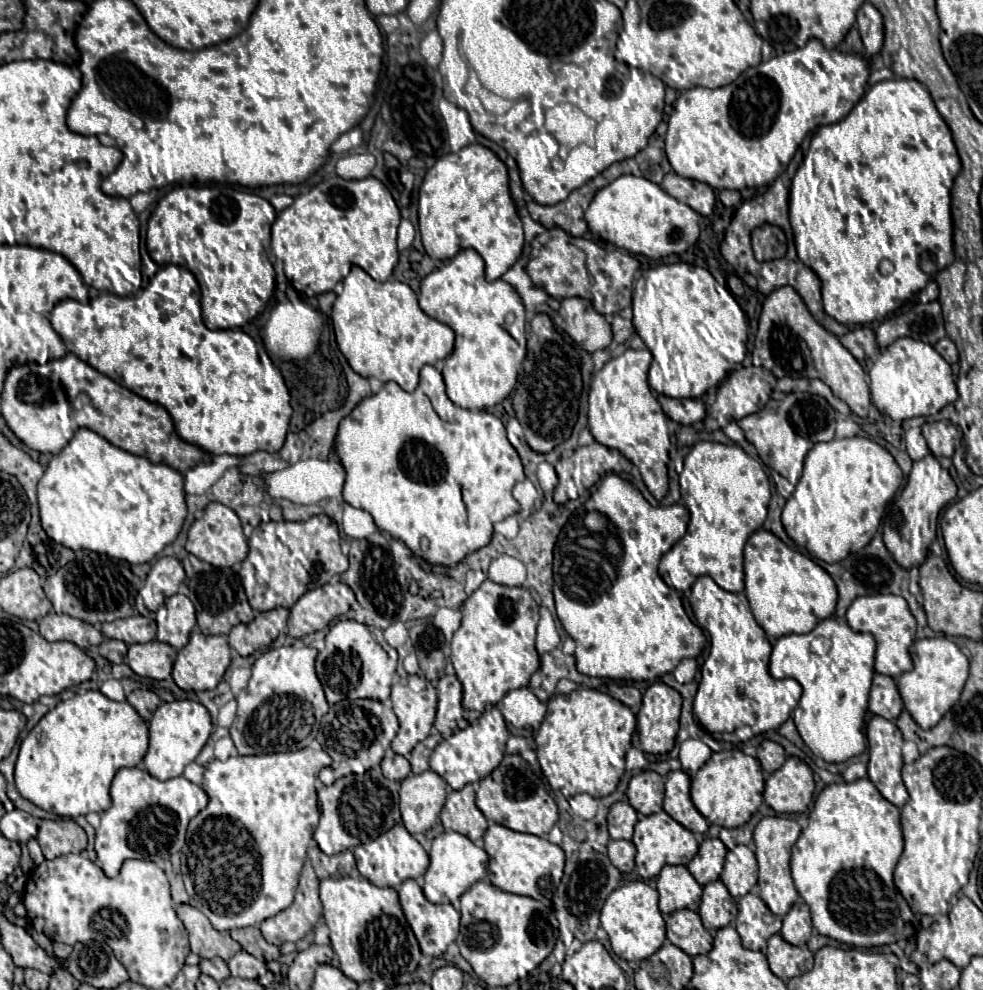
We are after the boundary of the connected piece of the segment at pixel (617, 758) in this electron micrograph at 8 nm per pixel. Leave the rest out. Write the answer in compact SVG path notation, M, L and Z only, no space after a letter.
M579 686L571 694L551 696L551 700L547 702L547 714L535 738L537 760L549 780L549 786L553 790L559 790L565 798L571 798L579 792L585 792L593 798L609 796L617 788L617 782L625 772L625 752L631 748L631 736L635 726L635 714L625 704L619 704L619 700L599 690Z

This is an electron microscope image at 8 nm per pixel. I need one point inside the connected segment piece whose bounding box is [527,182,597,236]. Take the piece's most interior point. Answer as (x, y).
(568, 214)

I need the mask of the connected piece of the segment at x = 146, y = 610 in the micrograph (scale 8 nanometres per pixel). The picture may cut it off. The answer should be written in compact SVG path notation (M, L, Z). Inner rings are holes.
M159 558L147 574L143 587L138 590L135 600L137 611L145 617L154 618L157 608L165 602L165 598L179 590L183 580L185 570L177 558Z

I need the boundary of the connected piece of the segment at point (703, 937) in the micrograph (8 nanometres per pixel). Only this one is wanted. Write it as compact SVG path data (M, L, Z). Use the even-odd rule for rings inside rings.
M687 909L679 910L684 912L685 917L691 921L693 930L687 936L677 936L671 928L667 928L667 938L679 946L685 954L689 956L697 956L697 954L707 954L711 950L713 938L711 934L705 930L705 926L701 924L701 918L697 912Z

